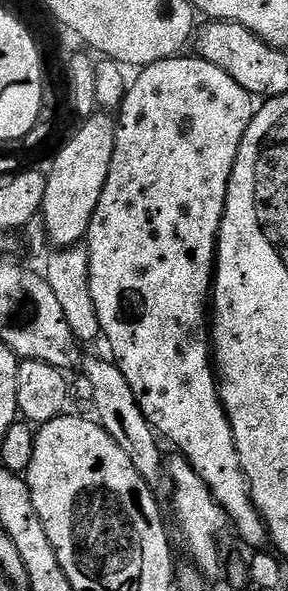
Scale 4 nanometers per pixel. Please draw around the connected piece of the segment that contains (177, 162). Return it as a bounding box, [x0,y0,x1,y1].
[87,54,270,550]

